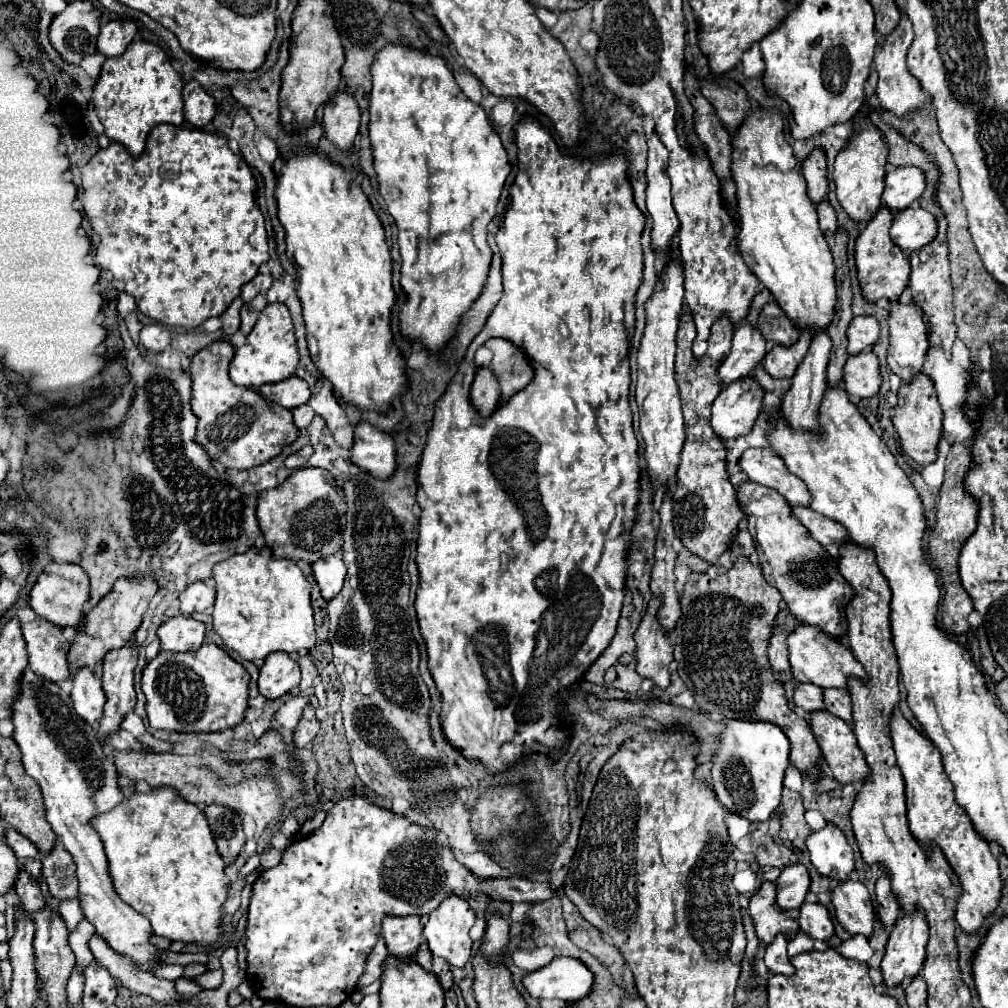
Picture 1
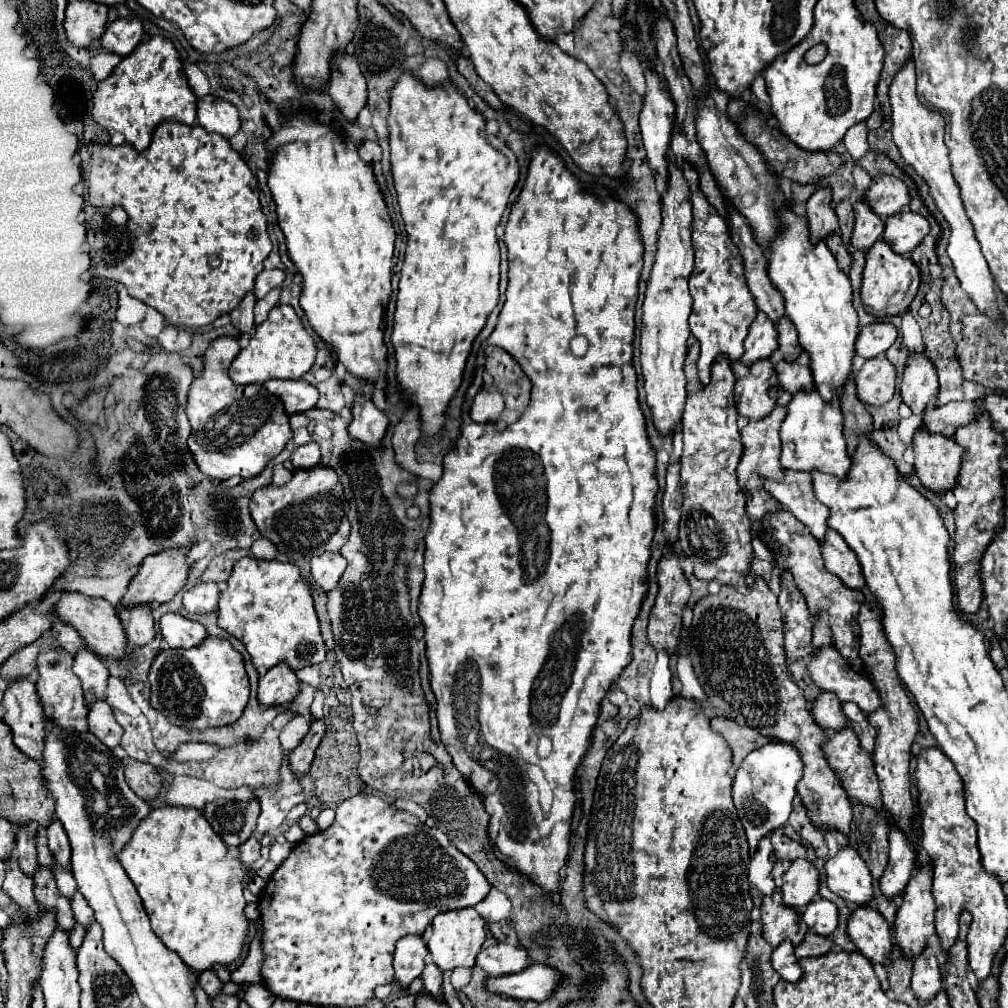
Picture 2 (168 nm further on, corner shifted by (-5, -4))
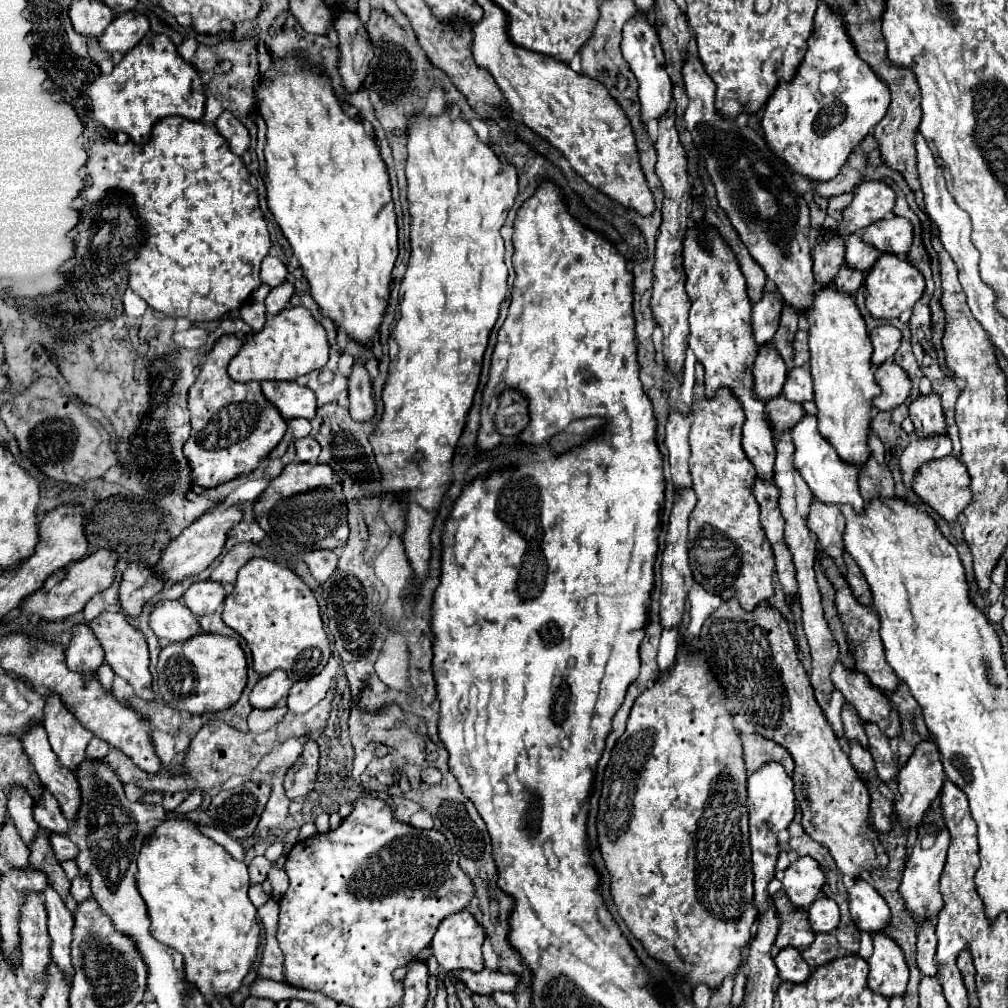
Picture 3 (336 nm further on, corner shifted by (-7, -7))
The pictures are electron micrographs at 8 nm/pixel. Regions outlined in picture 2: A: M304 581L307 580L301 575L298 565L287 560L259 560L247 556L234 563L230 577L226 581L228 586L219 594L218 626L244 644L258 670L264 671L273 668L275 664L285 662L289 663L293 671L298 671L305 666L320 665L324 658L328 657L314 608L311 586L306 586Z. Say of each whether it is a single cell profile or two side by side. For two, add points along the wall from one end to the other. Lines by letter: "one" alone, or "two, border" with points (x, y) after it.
A: one

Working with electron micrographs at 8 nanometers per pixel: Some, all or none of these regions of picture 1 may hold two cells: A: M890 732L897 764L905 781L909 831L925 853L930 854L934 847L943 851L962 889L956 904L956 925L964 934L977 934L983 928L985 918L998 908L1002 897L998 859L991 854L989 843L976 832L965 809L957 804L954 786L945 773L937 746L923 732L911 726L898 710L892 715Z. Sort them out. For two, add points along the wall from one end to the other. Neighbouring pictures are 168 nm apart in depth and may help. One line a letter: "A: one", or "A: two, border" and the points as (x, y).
A: one

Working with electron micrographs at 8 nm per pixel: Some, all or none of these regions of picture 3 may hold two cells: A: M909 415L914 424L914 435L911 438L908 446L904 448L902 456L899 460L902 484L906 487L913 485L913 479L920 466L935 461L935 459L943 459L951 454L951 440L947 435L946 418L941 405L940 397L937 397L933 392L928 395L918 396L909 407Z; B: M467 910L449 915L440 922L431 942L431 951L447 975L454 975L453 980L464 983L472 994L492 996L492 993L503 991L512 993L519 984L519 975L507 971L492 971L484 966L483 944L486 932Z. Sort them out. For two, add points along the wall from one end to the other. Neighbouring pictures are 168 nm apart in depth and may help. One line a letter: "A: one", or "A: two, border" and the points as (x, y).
A: two, border (946, 434), (924, 437), (912, 436)
B: two, border (484, 969), (478, 971), (454, 969), (451, 973)

